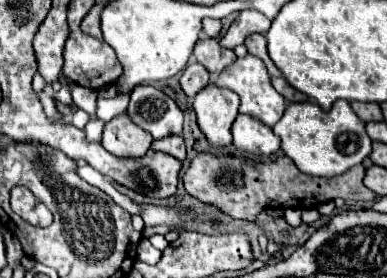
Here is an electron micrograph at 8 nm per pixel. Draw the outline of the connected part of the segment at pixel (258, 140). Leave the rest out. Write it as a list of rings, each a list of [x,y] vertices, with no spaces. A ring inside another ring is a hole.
[[[250,115],[236,117],[232,125],[232,137],[238,149],[256,155],[270,155],[280,149],[278,135],[274,135],[274,131],[268,125]]]

